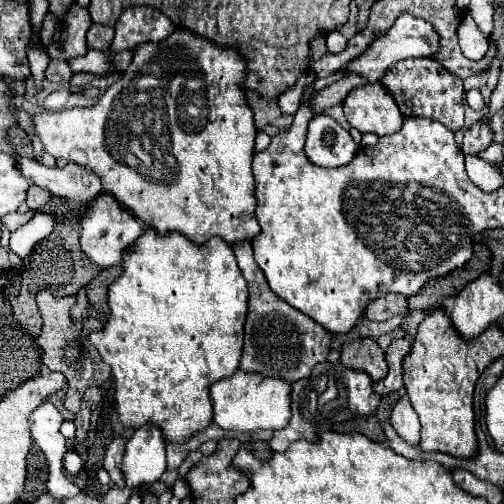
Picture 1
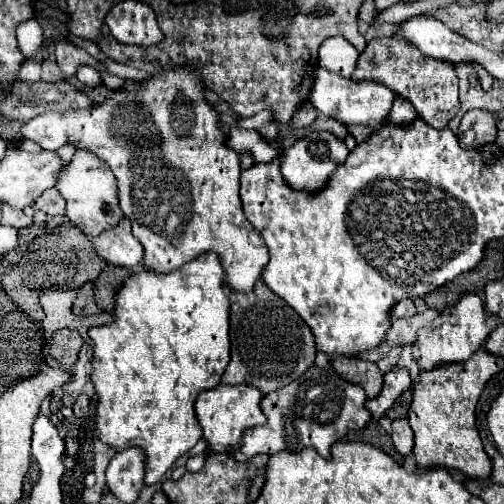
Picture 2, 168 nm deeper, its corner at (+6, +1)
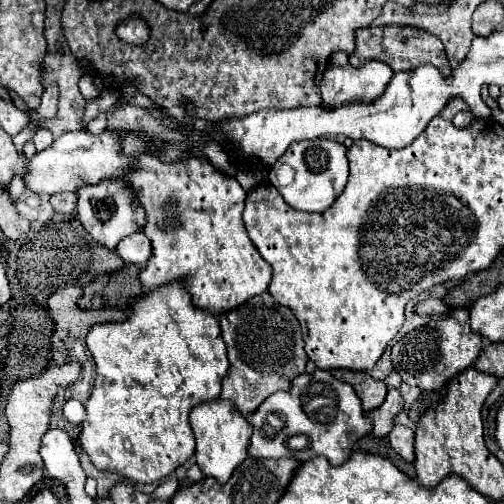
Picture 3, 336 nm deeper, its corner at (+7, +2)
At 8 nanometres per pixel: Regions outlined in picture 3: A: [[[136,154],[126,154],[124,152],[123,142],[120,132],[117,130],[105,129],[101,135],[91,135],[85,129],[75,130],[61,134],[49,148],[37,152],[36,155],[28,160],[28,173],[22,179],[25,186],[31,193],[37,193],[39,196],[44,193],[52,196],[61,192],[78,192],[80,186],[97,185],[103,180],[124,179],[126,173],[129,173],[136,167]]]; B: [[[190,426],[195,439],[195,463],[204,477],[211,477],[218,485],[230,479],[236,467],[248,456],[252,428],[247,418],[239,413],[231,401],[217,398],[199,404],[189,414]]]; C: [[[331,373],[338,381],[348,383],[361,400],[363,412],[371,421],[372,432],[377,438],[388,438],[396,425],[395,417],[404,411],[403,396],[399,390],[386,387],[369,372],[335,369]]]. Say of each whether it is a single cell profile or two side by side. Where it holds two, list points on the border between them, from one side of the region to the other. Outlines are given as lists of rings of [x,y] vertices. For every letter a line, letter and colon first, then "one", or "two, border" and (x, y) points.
A: one
B: one
C: two, border (388, 388), (381, 404), (365, 413)

